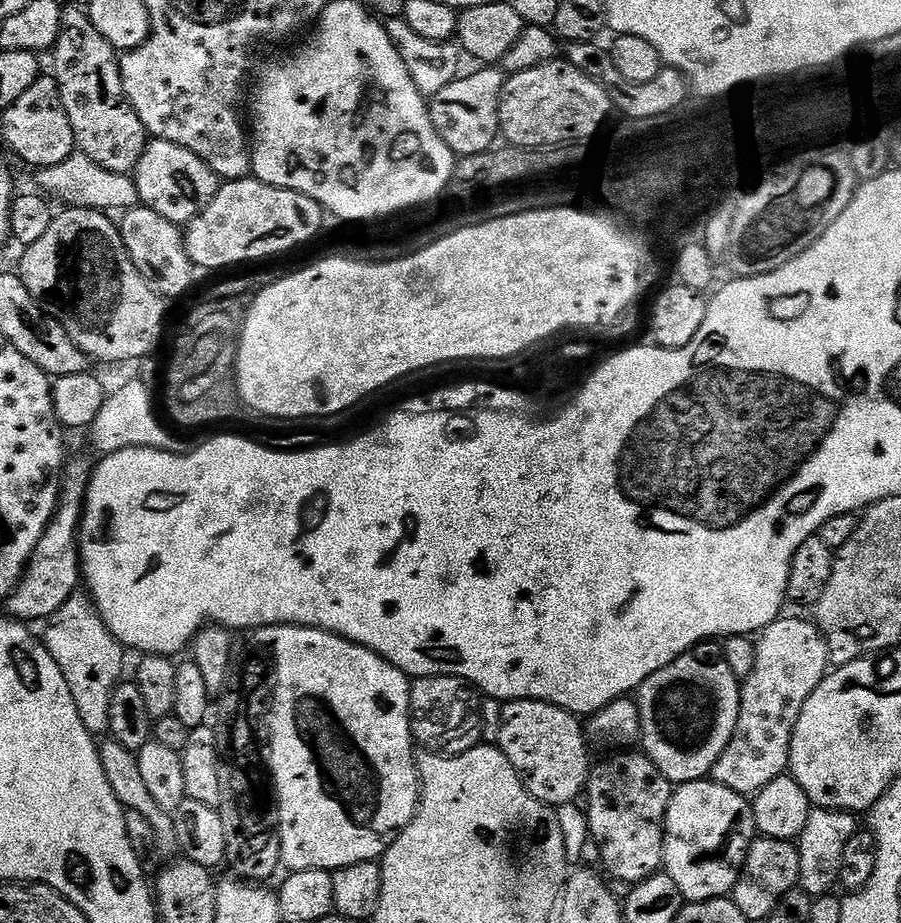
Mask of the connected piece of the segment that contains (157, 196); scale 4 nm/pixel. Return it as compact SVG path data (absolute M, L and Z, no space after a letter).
M149 139L134 169L136 192L143 207L162 214L170 222L187 226L209 207L216 196L218 177L190 150L168 141Z

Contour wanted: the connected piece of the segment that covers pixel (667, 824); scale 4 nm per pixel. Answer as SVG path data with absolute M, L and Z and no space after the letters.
M712 778L681 784L673 791L664 819L662 868L678 882L678 890L685 901L707 904L723 900L729 895L727 892L737 891L745 875L748 851L755 840L758 840L756 819L747 795L735 792L727 784L718 784Z

